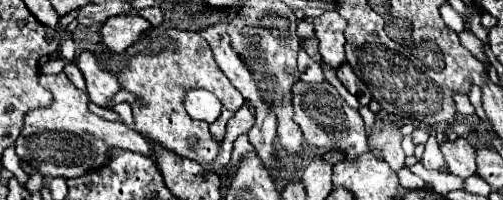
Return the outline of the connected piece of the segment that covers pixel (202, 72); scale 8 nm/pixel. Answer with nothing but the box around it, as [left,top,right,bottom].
[119,31,243,169]

